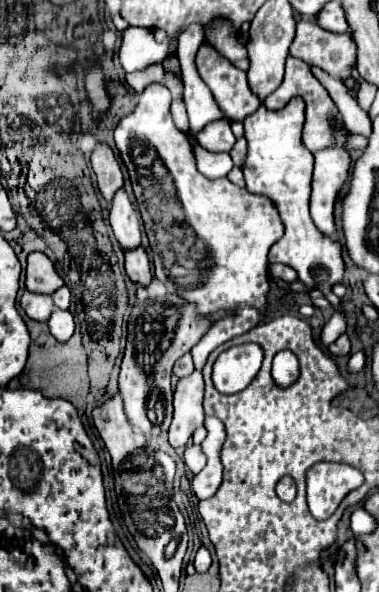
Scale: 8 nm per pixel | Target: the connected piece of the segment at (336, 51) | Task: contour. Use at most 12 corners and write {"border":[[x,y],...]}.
{"border":[[298,21],[290,55],[348,79],[356,65],[350,33]]}

